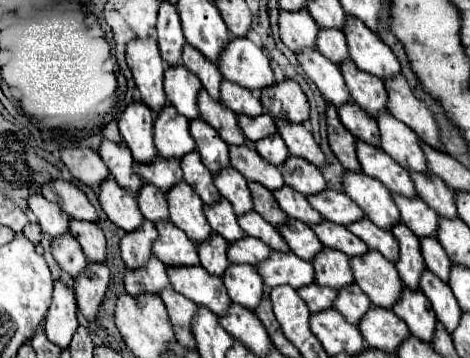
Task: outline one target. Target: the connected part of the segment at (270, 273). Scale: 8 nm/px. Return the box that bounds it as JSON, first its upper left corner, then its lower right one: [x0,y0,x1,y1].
[255,250,313,290]

